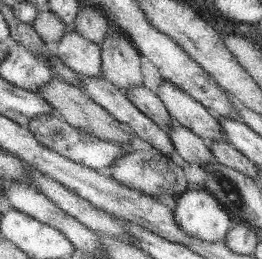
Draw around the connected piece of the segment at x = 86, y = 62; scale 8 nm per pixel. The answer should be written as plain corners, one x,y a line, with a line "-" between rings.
75,30
60,38
53,49
59,60
78,76
102,76
100,45
83,38

